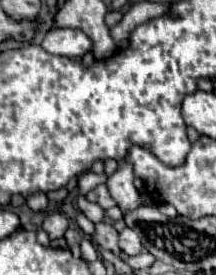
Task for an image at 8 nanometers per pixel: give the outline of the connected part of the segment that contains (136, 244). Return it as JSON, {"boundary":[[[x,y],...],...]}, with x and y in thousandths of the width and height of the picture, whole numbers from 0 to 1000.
{"boundary":[[[574,829],[556,844],[556,909],[593,931],[630,931],[639,916],[657,916],[657,887],[648,887],[648,865],[620,836],[602,829]]]}

